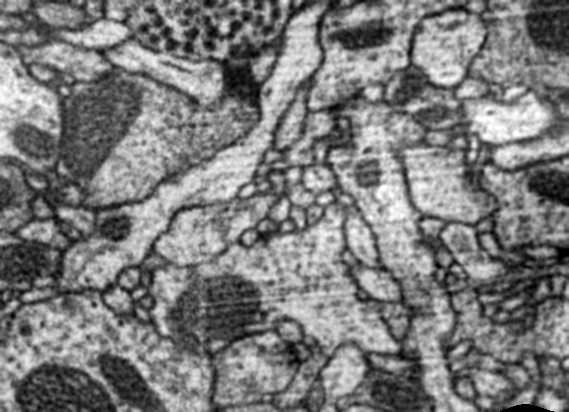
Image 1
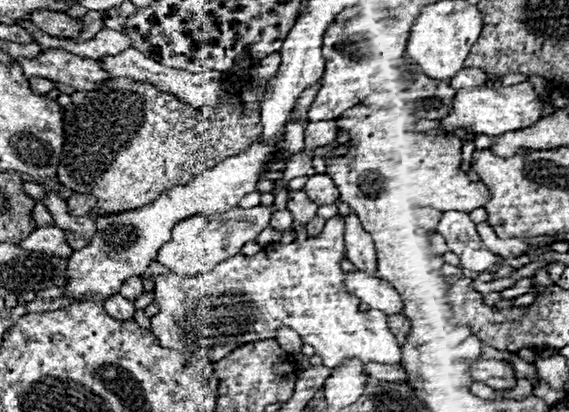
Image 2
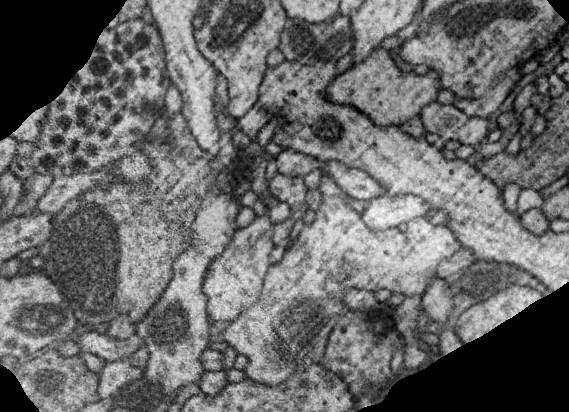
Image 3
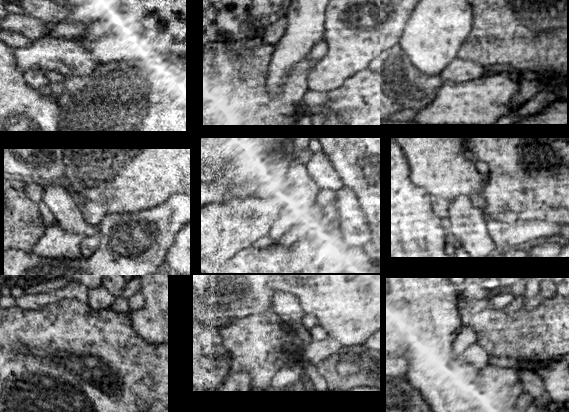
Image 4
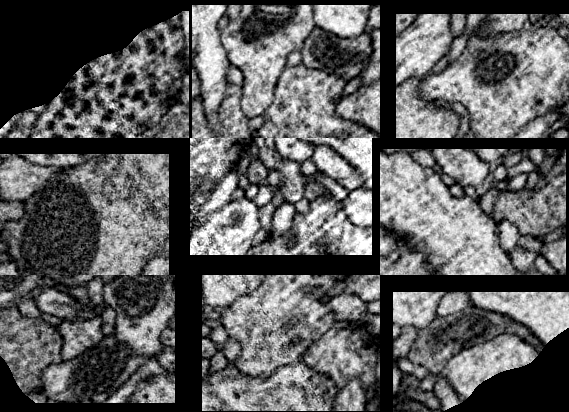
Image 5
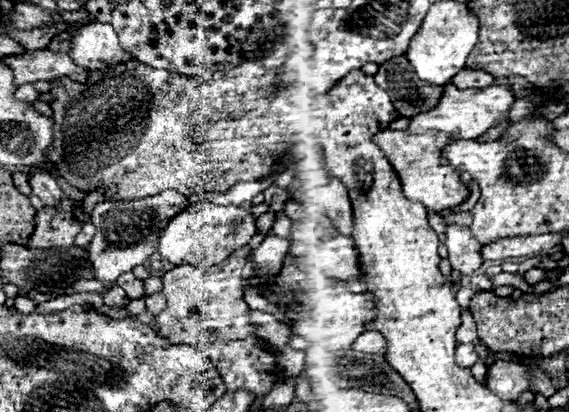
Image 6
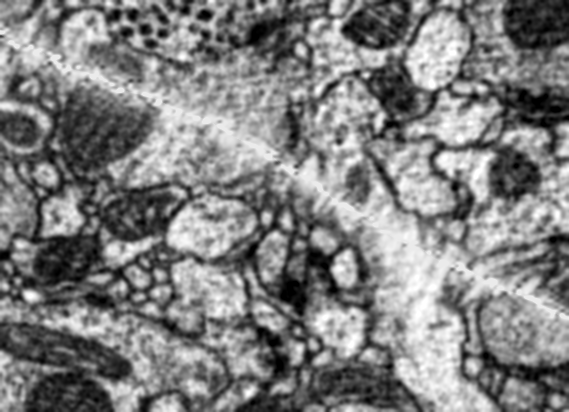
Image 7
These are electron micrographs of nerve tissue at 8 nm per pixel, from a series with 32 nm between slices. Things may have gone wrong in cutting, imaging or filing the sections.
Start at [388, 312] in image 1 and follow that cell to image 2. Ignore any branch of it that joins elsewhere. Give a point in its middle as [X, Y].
[398, 324]

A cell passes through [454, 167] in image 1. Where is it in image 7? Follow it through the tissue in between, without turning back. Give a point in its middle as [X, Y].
[408, 165]

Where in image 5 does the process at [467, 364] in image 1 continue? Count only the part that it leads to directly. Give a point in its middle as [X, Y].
[528, 242]

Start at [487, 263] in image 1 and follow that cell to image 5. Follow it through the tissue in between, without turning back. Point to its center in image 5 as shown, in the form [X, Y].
[468, 169]

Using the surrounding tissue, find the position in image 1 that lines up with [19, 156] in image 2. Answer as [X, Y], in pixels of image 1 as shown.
[17, 145]

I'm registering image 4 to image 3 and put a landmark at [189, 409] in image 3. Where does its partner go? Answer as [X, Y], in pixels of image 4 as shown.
[66, 305]

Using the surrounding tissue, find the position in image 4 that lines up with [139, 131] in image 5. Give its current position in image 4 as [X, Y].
[214, 38]

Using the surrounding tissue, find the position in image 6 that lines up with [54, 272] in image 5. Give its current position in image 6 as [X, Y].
[81, 148]

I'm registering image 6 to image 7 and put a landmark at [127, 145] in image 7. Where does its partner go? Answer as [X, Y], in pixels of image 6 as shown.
[122, 153]

